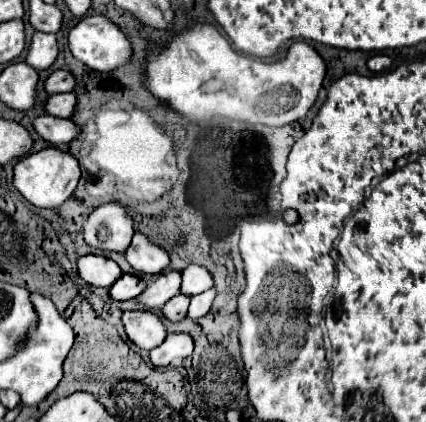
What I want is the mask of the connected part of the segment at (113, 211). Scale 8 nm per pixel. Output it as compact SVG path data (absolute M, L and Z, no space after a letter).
M121 202L101 204L83 226L85 242L99 250L125 252L135 234L133 218Z

